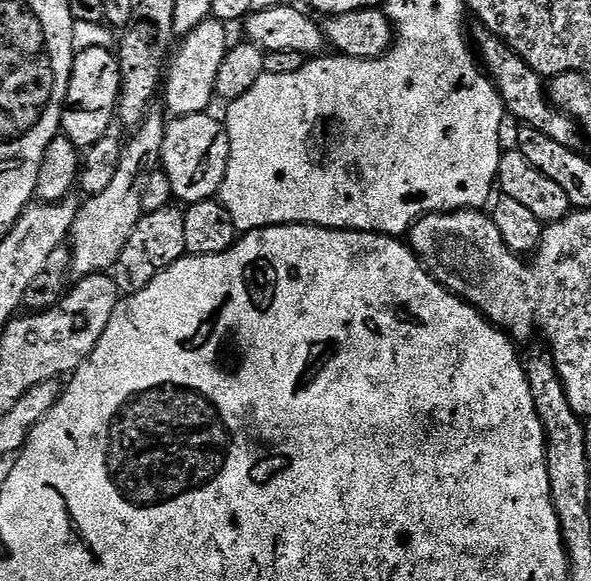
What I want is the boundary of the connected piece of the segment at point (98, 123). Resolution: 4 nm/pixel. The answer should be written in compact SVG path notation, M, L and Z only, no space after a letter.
M104 46L75 52L68 79L68 91L64 99L61 132L68 139L72 139L78 150L90 149L92 143L111 132L110 124L115 124L116 121L121 86L122 76L117 52Z

